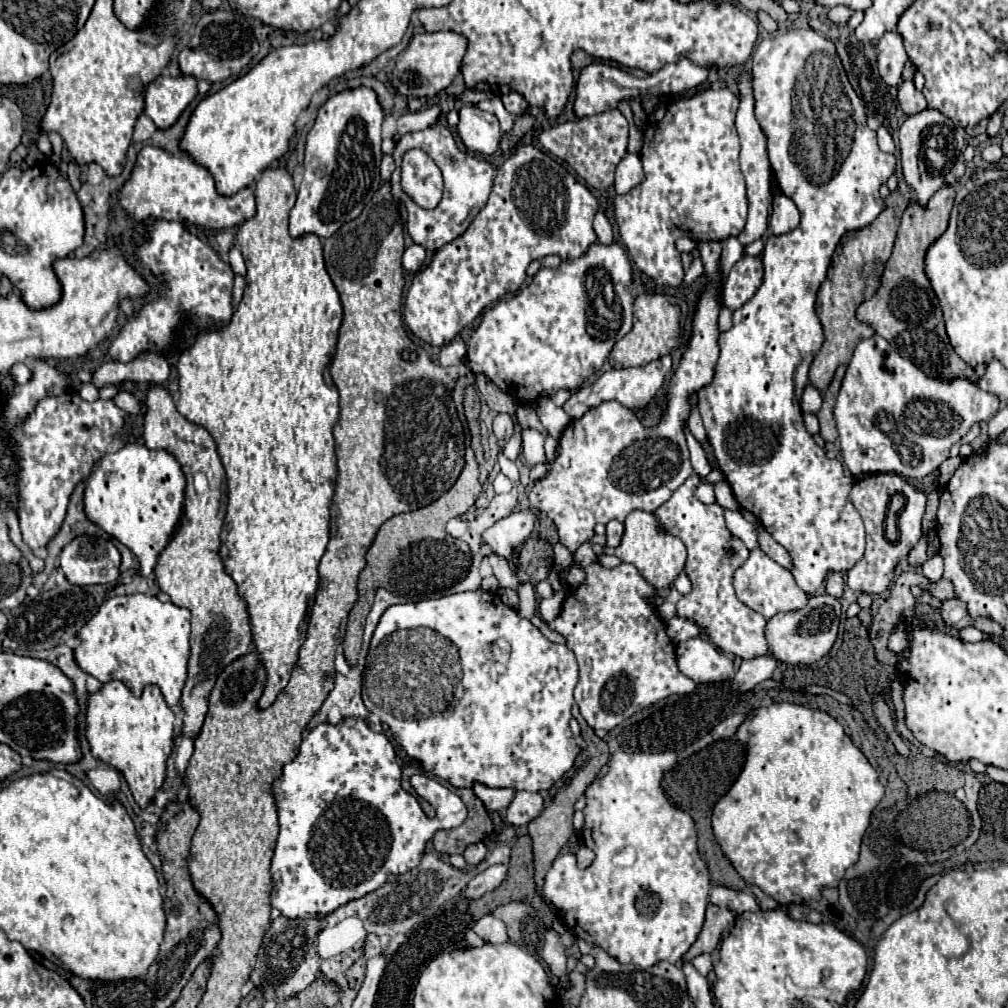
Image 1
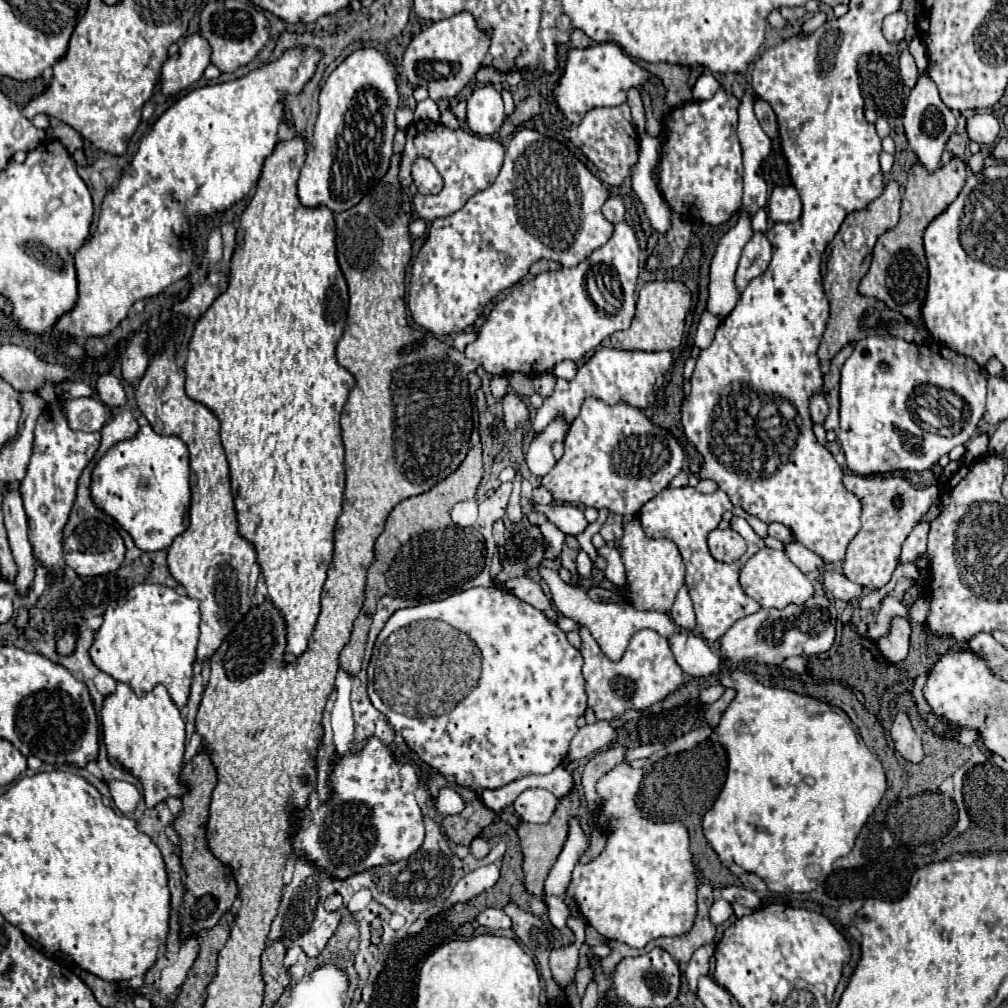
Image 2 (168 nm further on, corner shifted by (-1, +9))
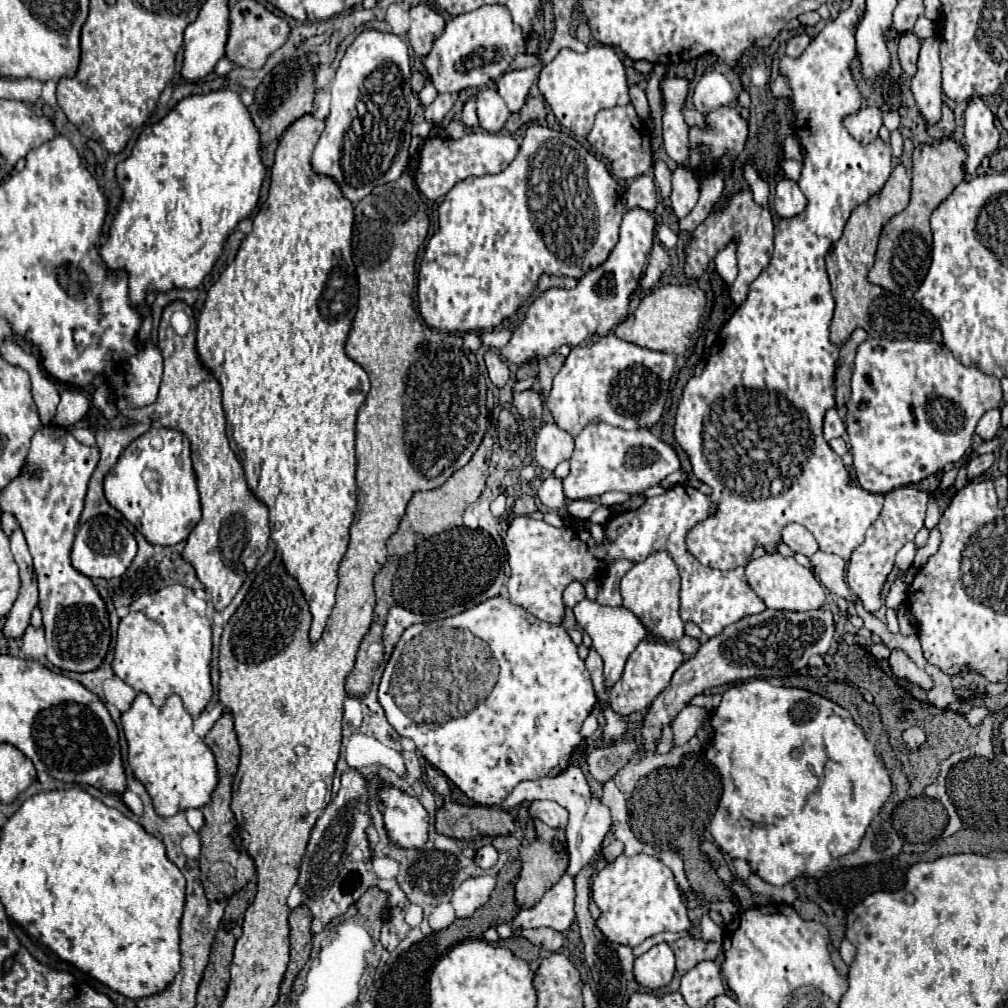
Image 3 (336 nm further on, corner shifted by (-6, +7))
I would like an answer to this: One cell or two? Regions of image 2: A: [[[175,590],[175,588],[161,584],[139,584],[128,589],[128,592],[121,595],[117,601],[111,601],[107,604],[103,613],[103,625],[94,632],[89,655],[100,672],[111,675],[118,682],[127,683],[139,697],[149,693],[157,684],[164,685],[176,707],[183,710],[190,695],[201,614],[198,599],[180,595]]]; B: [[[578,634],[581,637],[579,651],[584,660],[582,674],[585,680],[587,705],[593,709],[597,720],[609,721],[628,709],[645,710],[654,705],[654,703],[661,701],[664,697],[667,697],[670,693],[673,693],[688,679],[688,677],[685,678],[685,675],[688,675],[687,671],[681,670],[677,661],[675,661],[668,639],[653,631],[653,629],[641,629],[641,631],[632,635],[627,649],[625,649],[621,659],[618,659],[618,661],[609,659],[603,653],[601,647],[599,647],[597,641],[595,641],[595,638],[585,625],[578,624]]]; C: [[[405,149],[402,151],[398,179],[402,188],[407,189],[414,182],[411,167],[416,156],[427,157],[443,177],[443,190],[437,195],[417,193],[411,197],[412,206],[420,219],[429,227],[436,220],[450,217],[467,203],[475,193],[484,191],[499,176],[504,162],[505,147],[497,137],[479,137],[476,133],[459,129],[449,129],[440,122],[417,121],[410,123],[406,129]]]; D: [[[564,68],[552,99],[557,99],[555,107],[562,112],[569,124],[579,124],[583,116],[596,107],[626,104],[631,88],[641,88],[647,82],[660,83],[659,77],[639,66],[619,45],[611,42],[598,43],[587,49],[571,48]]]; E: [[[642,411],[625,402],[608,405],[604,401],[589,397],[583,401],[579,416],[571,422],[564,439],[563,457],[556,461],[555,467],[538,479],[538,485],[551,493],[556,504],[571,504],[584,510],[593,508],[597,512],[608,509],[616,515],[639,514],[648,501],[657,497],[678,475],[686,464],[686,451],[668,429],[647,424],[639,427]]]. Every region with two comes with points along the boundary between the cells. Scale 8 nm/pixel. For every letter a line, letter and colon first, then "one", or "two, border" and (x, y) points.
A: one
B: one
C: one
D: one
E: one

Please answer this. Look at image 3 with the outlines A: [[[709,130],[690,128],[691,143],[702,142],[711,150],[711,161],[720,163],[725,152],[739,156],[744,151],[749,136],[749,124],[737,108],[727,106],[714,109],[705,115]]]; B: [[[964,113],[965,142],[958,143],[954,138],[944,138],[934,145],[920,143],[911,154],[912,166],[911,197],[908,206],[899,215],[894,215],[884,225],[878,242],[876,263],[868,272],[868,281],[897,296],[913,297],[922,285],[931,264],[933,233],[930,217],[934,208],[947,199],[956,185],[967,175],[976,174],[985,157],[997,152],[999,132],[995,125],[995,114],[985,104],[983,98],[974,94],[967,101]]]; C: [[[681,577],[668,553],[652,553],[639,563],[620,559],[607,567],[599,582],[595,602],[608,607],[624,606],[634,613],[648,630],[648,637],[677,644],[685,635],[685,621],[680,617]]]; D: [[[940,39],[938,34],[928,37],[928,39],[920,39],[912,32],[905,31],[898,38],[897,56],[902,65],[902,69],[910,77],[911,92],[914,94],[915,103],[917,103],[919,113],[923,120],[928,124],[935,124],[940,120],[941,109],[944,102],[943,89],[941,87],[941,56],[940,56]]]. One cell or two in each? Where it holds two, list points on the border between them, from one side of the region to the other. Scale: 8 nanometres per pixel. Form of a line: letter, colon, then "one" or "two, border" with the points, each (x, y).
A: one
B: two, border (964, 144), (965, 158), (962, 167), (966, 175)
C: two, border (634, 564), (619, 580), (618, 589), (623, 605)
D: two, border (921, 44), (917, 60), (913, 76)

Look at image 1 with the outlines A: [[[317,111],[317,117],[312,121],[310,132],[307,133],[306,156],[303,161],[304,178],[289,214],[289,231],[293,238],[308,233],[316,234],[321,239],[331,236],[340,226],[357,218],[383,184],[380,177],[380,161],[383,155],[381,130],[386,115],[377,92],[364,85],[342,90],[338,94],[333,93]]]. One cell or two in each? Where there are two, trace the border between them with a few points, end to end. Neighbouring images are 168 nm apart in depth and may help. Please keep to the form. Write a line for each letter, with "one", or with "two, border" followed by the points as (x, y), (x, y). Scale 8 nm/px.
A: one

